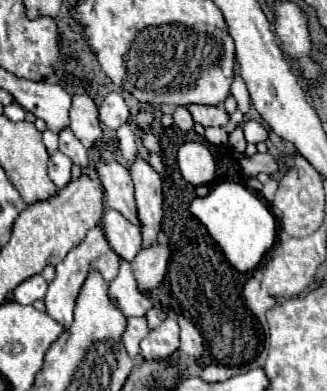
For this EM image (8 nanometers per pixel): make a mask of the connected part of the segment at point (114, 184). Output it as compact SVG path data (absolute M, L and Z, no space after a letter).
M115 160L99 162L97 174L105 188L107 206L111 206L113 210L119 210L129 222L135 222L135 226L141 226L135 210L135 192L133 192L133 182L127 166Z

